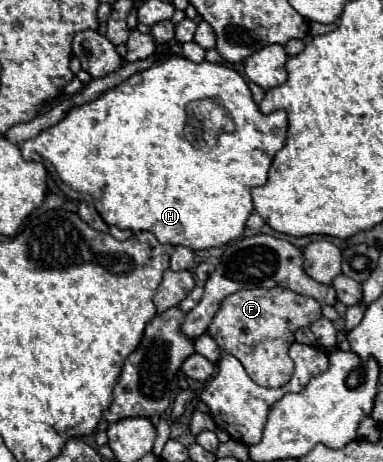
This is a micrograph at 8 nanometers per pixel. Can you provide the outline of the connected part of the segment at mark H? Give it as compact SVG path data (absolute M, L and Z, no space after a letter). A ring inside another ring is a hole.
M168 57L146 71L134 73L114 89L104 91L100 97L84 105L70 107L60 123L42 131L38 137L24 141L20 151L26 161L52 163L58 177L76 191L76 195L68 197L94 205L108 225L132 231L150 231L160 243L168 245L210 249L222 247L242 235L246 219L252 213L250 191L252 187L268 181L272 159L286 145L286 129L286 113L274 111L270 115L262 115L258 105L252 101L246 79L234 69L208 61L194 63L186 57ZM200 99L212 99L230 109L236 129L234 135L226 137L232 145L228 151L216 151L218 147L198 149L188 141L188 121L192 121L192 127L198 127L200 121L190 119L186 107Z

